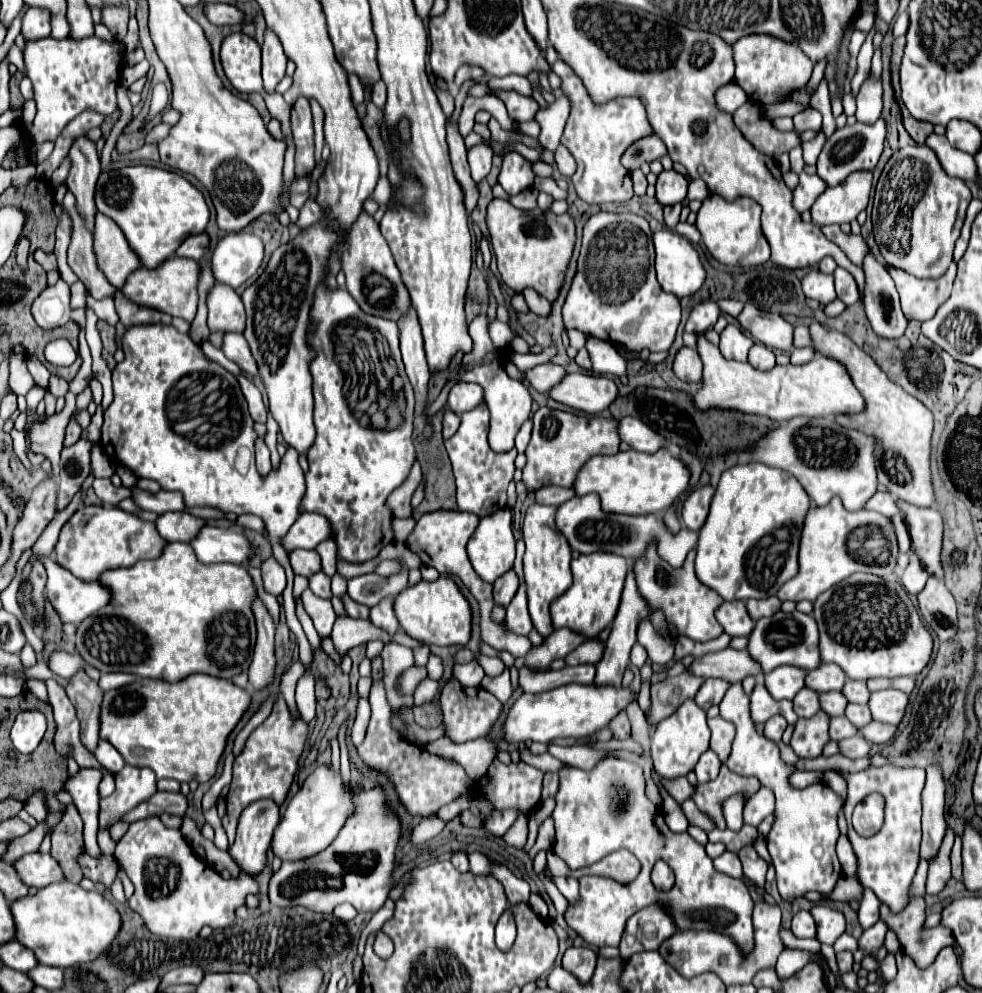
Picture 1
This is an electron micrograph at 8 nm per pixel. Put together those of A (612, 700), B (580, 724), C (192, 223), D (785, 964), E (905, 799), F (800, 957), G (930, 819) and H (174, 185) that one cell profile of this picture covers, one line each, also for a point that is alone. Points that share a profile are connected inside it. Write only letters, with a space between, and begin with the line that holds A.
A B
C H
D F
E
G

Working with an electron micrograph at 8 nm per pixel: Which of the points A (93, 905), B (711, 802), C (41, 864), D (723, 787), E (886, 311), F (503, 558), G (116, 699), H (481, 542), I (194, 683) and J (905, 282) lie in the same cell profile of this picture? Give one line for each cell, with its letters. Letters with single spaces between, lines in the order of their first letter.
A
B D
C
E
F H
G I
J

